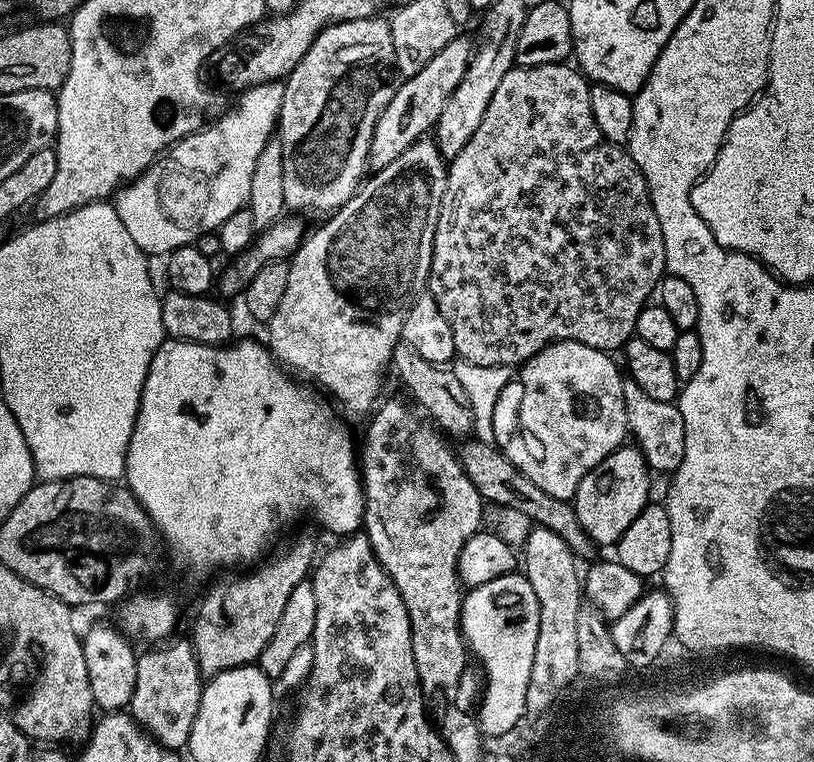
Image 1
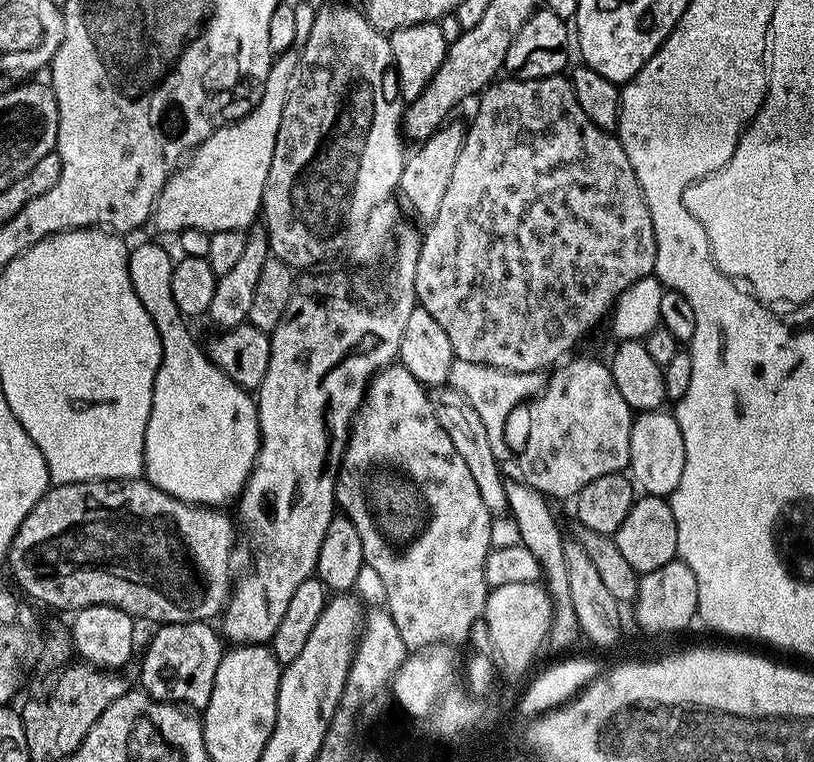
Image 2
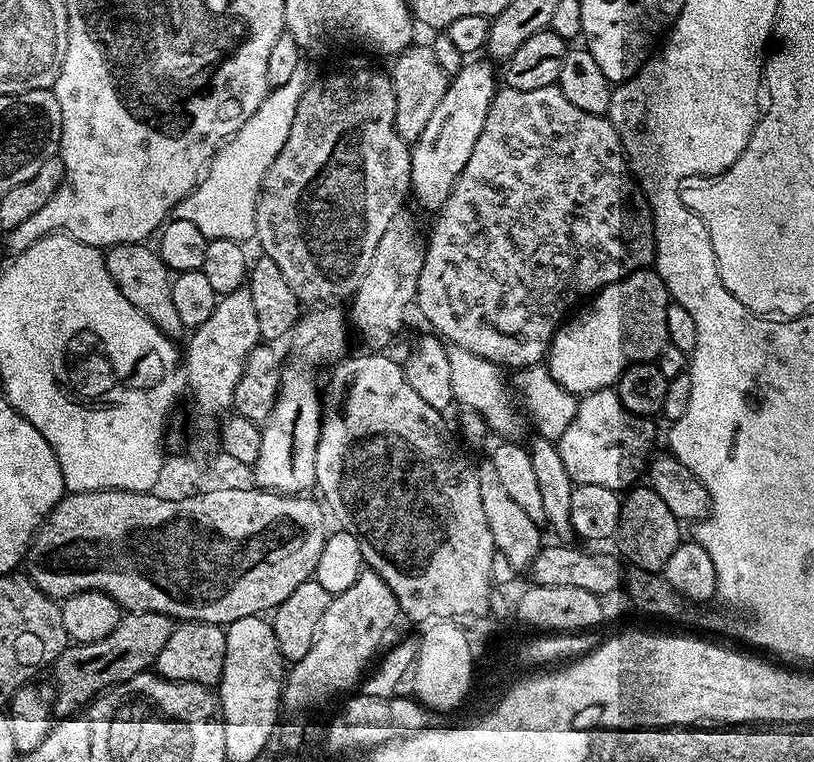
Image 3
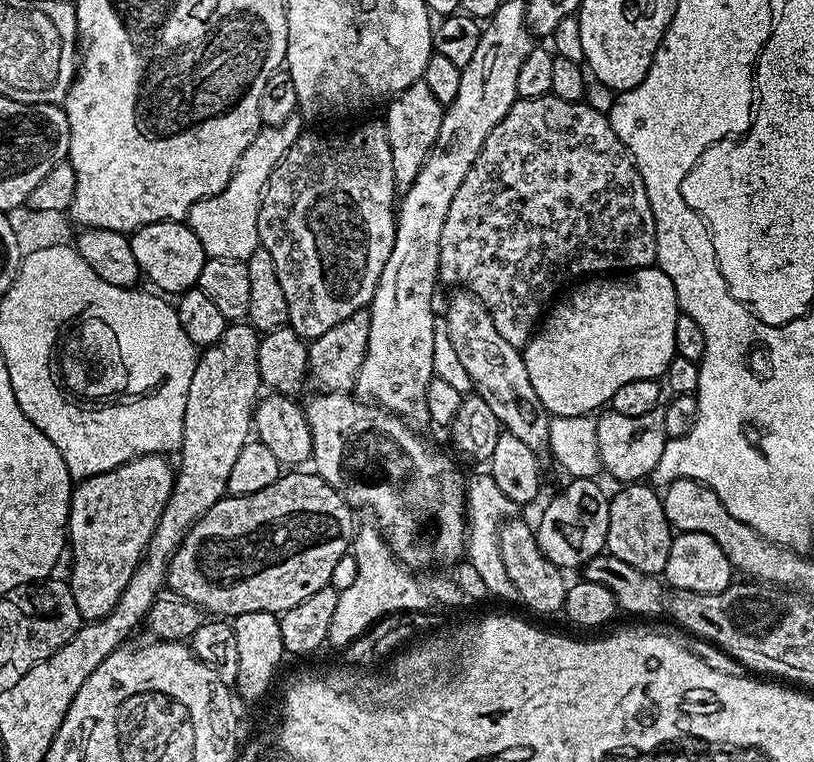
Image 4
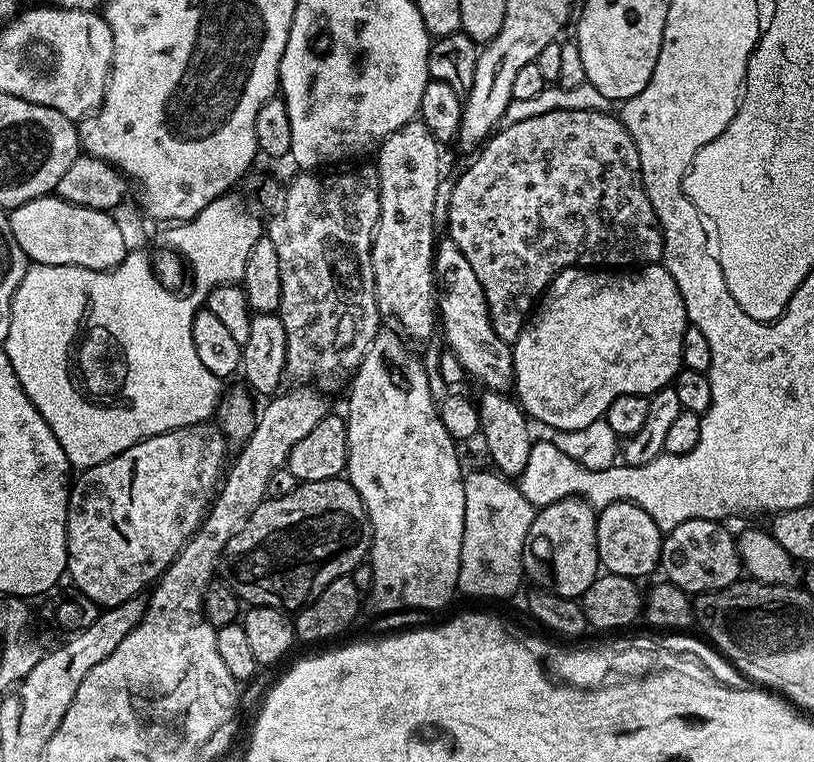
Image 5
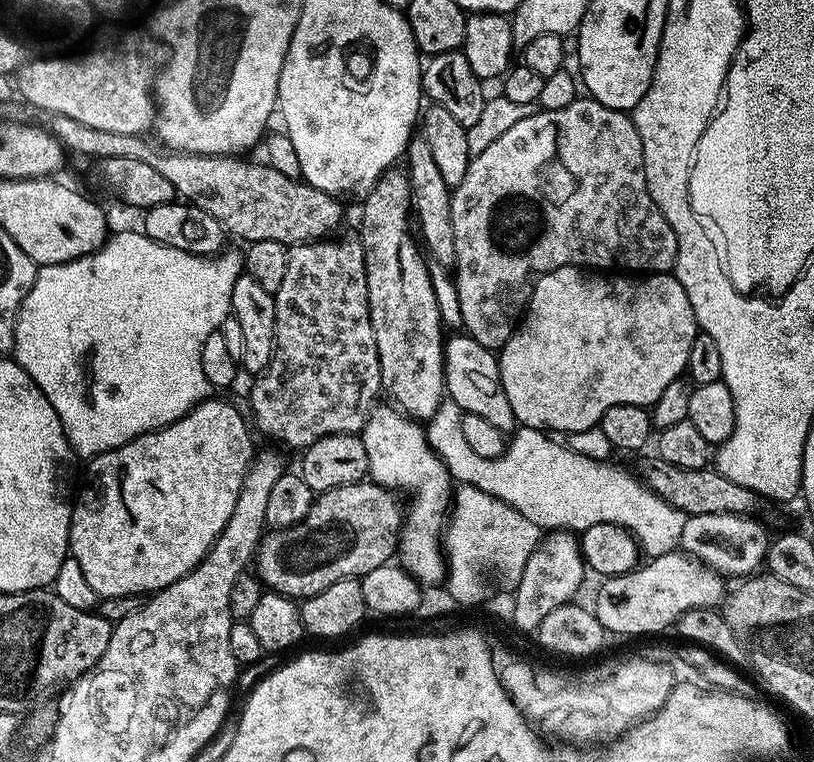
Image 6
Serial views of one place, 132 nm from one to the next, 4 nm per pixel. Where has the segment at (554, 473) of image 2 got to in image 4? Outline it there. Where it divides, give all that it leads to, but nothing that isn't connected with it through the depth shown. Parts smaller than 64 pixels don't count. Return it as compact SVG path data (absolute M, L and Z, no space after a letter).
M663 407L650 410L650 414L631 416L618 414L611 410L599 413L597 422L597 440L603 471L609 472L616 482L640 482L648 475L653 475L658 466L658 458L662 458L662 450L668 443L666 426L664 425Z

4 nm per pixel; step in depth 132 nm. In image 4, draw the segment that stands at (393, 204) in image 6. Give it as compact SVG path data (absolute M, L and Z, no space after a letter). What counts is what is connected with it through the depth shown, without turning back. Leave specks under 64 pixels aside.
M421 78L387 101L386 108L388 113L382 117L382 123L390 142L390 158L394 158L394 178L397 189L405 190L418 178L418 170L422 170L438 138L438 130L442 130L445 105L434 98L430 86Z

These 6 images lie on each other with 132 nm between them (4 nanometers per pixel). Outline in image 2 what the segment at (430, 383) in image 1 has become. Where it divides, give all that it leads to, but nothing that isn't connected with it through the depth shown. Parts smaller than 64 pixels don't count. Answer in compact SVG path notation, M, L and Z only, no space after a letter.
M451 386L433 388L429 391L428 397L430 406L434 406L434 418L438 418L438 426L446 430L450 442L454 442L458 454L462 454L462 458L466 461L474 482L478 482L478 494L482 494L482 503L486 505L486 510L496 518L500 518L502 514L505 515L508 512L508 503L504 485L505 477L500 476L502 464L494 458L489 443L490 436L486 434L482 419L478 418L474 406L470 406L470 402L466 402L466 398L462 398L462 394L458 394L458 390L454 390Z

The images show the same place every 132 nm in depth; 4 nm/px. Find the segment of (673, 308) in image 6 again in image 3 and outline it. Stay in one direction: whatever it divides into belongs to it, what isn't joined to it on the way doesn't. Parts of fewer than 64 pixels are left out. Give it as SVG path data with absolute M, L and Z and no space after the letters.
M641 270L606 286L595 293L571 318L557 328L548 343L546 365L558 386L579 398L590 392L611 388L616 379L632 364L655 361L668 343L666 334L666 310L670 297L660 275L654 270Z

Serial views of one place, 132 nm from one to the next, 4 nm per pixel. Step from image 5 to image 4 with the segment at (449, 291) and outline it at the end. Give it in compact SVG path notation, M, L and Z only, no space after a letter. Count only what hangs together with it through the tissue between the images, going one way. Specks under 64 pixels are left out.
M456 290L452 297L448 300L448 313L443 313L442 322L446 326L446 334L450 334L450 342L454 345L454 350L458 353L458 359L462 361L462 366L466 369L466 374L470 374L470 382L474 389L475 395L480 396L492 410L494 417L500 423L501 429L510 434L514 434L514 438L522 438L522 442L526 442L526 446L530 446L530 450L537 454L544 454L549 451L549 441L553 438L552 421L548 412L542 406L541 400L538 399L538 393L534 391L534 385L530 382L530 374L526 374L526 362L524 361L523 351L514 346L510 346L510 342L506 342L506 338L502 338L502 334L498 334L498 326L494 326L494 318L490 318L490 310L486 310L486 306L474 295L467 290Z

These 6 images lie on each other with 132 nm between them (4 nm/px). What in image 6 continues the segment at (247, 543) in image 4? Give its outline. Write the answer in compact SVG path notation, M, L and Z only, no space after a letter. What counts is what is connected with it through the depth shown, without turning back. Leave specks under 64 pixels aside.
M361 482L359 484L351 484L350 486L338 486L334 490L326 490L325 492L319 493L313 499L306 518L300 521L300 523L292 524L289 528L277 528L275 530L265 531L254 557L254 571L260 577L260 583L264 585L265 589L280 592L282 595L290 596L293 600L300 602L307 597L318 594L322 590L326 590L326 586L330 586L334 582L361 578L370 574L372 570L377 570L378 567L387 565L397 555L398 545L400 543L400 528L404 524L405 509L395 499L399 500L389 489L371 482Z

